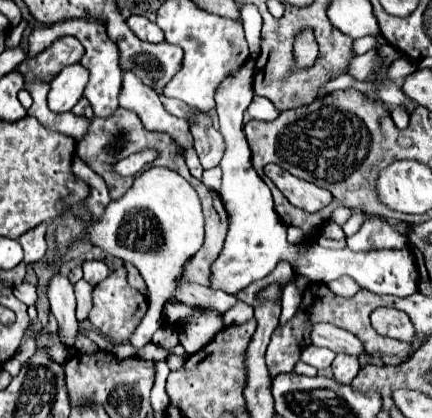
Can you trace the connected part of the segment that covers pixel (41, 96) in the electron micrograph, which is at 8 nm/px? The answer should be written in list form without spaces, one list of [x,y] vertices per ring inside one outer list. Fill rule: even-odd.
[[[26,87],[28,93],[32,95],[34,103],[28,109],[28,115],[36,117],[46,129],[50,131],[58,131],[64,133],[68,137],[72,137],[74,141],[82,141],[88,127],[90,127],[90,119],[86,117],[78,117],[74,113],[54,113],[50,111],[48,103],[46,103],[46,95],[48,95],[48,87]]]

